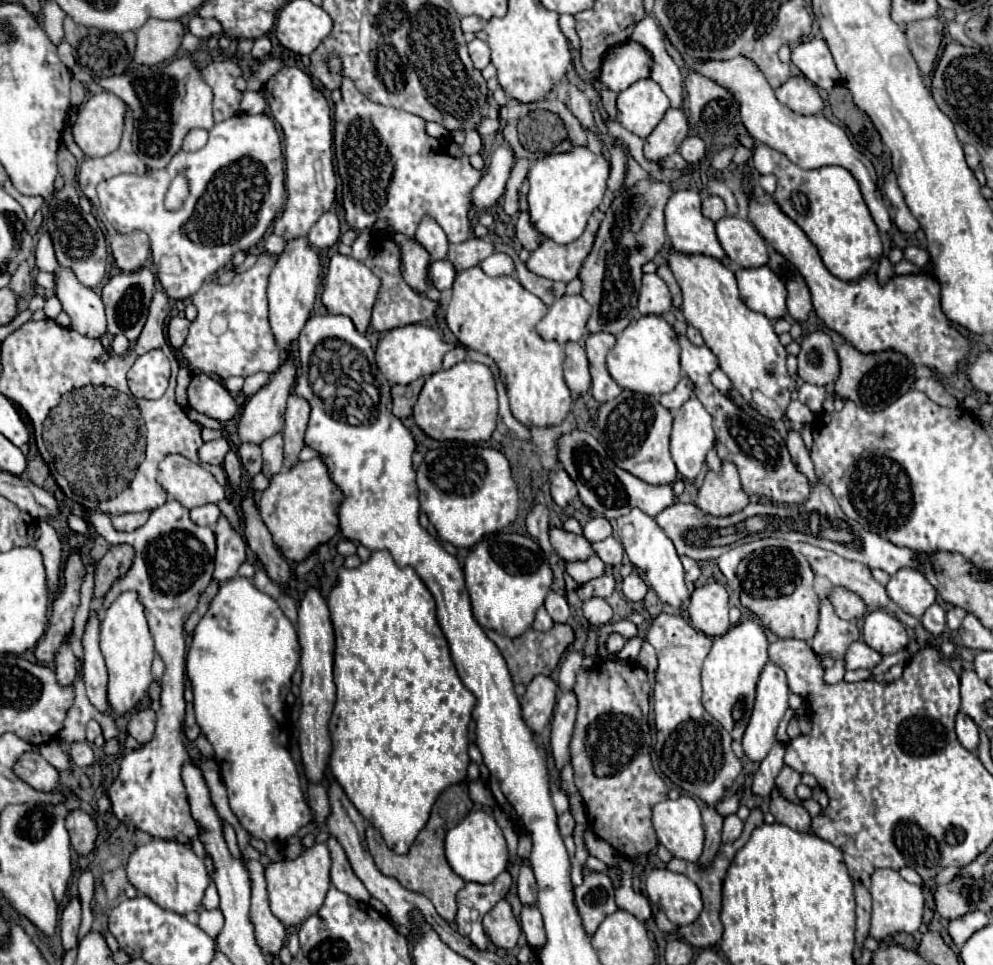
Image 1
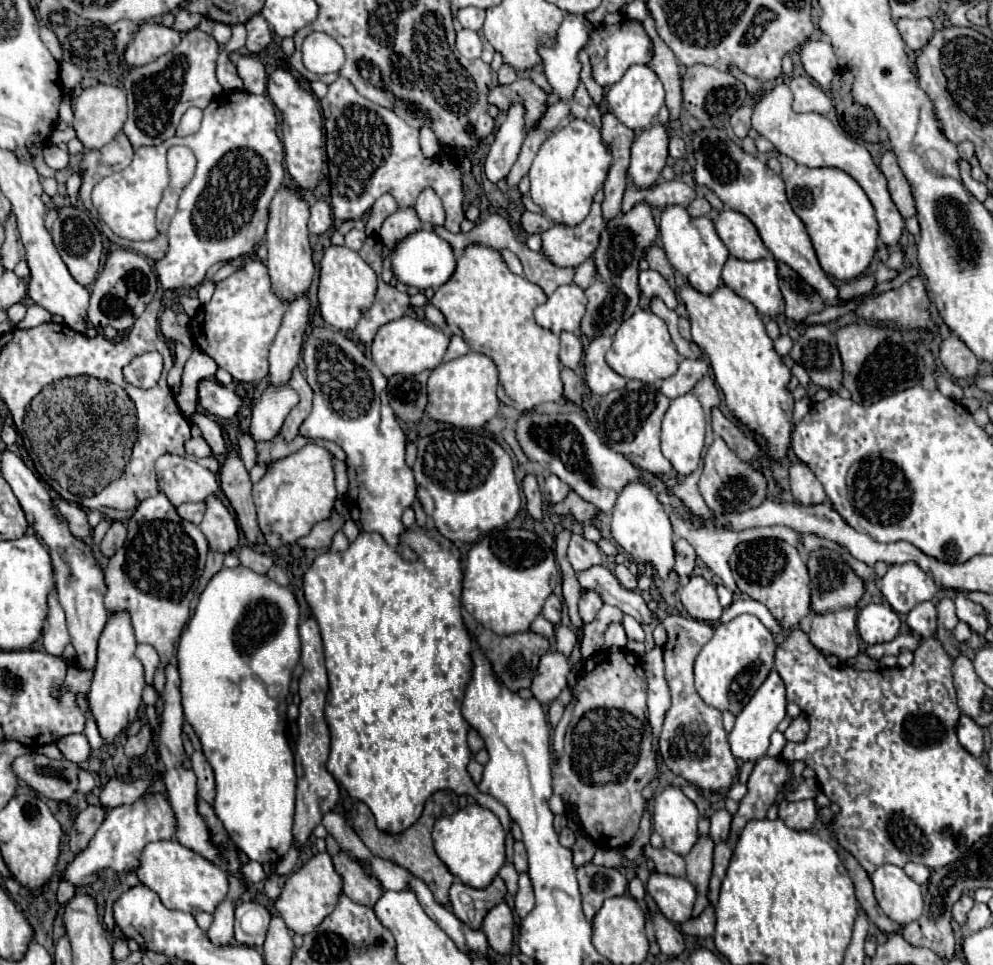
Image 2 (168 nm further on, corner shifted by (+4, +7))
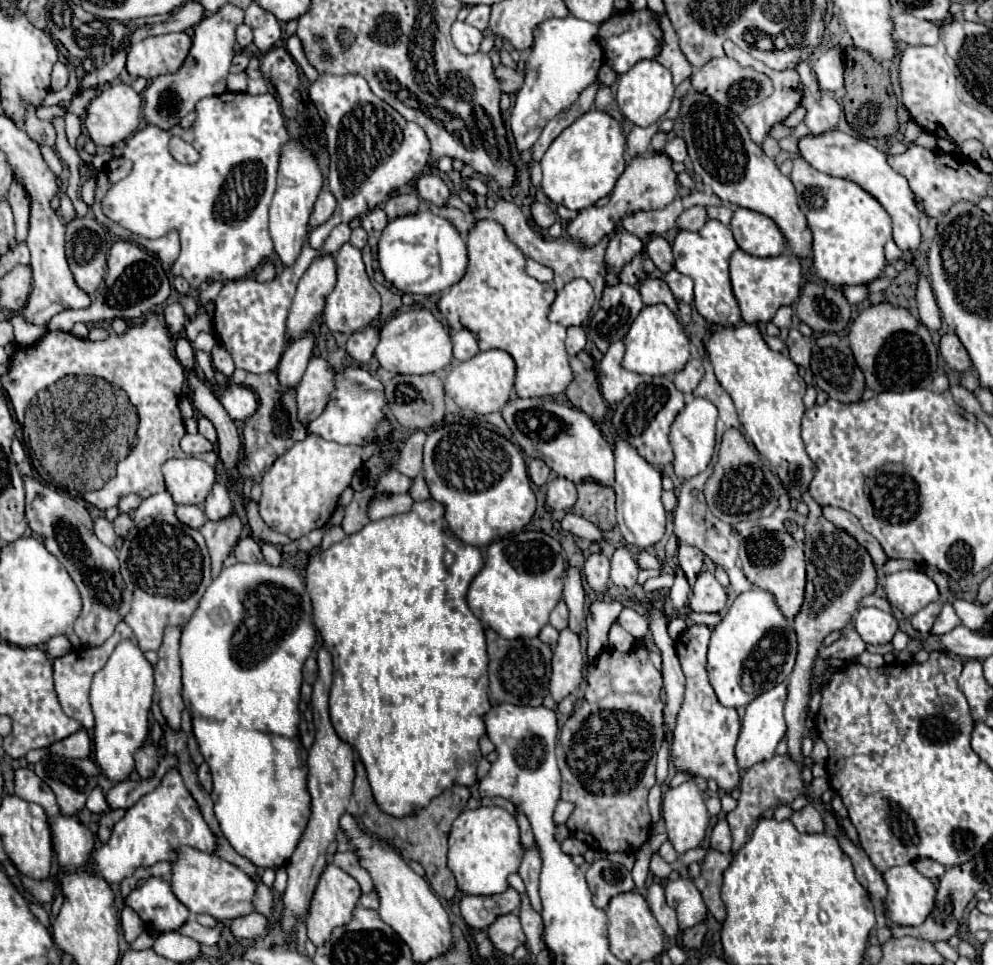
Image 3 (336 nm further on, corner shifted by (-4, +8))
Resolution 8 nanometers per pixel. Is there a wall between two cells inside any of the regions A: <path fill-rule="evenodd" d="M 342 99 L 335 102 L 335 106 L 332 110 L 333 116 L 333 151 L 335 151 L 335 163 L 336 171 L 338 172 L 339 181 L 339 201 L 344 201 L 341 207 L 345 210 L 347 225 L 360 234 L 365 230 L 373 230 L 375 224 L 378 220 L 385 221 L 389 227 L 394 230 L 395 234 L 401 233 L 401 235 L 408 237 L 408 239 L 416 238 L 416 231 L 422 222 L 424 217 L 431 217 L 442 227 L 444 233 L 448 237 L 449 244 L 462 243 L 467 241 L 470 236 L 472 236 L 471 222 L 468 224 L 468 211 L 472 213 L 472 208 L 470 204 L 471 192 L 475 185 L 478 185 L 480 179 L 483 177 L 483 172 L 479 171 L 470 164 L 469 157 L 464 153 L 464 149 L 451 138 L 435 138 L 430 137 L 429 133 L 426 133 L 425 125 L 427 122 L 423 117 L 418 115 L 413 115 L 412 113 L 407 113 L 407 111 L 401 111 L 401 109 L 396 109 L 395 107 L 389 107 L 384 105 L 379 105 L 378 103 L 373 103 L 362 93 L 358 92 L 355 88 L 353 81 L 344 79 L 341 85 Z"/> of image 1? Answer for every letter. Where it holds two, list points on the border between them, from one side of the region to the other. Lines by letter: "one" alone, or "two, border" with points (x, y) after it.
A: one

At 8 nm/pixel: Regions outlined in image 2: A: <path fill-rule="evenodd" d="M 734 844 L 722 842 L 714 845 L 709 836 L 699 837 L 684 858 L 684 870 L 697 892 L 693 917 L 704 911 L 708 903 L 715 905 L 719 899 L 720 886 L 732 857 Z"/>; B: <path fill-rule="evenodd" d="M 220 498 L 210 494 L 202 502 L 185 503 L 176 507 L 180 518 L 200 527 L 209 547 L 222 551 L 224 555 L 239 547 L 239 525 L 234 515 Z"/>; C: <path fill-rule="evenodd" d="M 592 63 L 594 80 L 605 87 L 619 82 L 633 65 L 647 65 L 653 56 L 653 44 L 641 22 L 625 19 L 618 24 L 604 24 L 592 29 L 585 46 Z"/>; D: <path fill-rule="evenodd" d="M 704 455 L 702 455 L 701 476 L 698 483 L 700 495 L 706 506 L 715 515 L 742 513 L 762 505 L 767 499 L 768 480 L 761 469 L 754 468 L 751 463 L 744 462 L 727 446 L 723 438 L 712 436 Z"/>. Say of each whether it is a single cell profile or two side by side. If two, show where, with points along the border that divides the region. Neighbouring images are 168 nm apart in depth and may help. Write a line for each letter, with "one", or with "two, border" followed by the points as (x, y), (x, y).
A: two, border (715, 845), (712, 851), (712, 870), (708, 880), (707, 898), (709, 902)
B: two, border (203, 500), (205, 512), (199, 525)
C: one
D: one

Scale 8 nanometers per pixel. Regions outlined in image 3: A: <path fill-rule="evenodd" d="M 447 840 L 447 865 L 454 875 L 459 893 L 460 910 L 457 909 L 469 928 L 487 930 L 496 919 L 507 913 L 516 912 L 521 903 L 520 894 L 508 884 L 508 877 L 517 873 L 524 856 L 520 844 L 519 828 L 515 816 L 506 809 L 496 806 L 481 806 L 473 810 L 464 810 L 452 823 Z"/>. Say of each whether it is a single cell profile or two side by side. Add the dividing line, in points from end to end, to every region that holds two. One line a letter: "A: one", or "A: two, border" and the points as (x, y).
A: two, border (508, 885), (504, 890), (495, 894), (462, 894)

